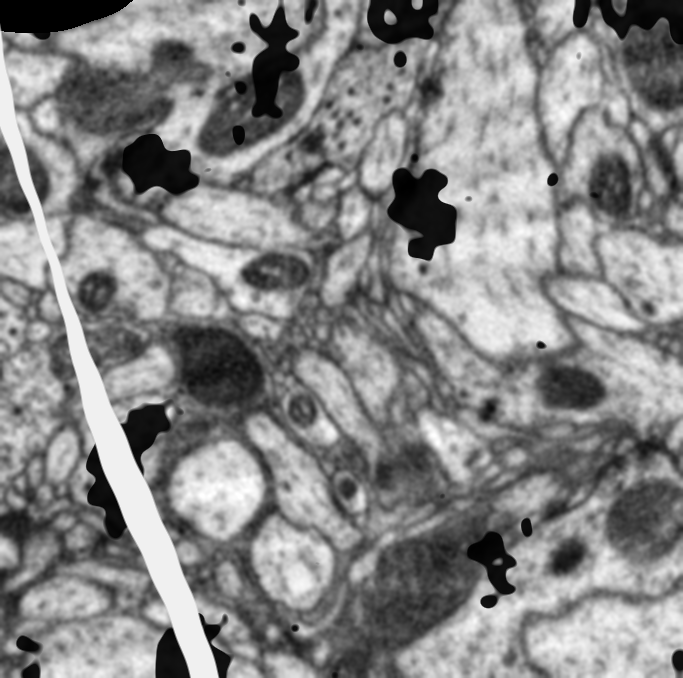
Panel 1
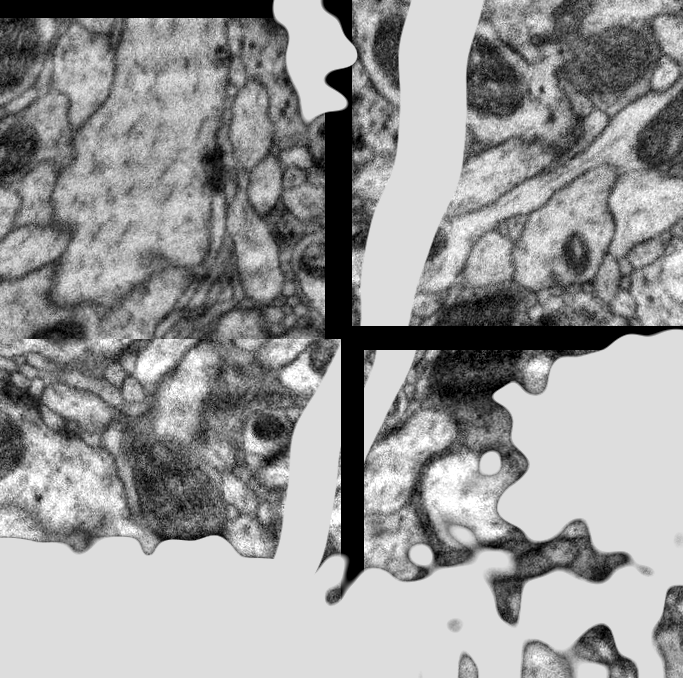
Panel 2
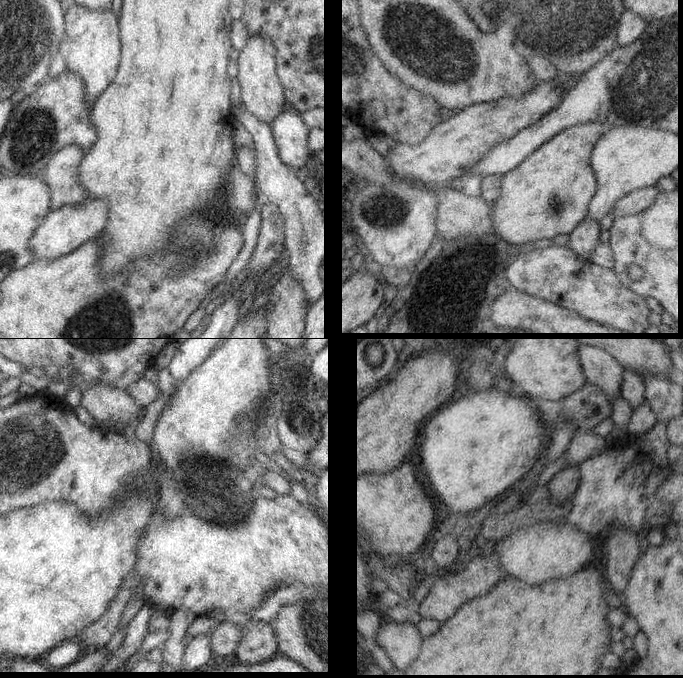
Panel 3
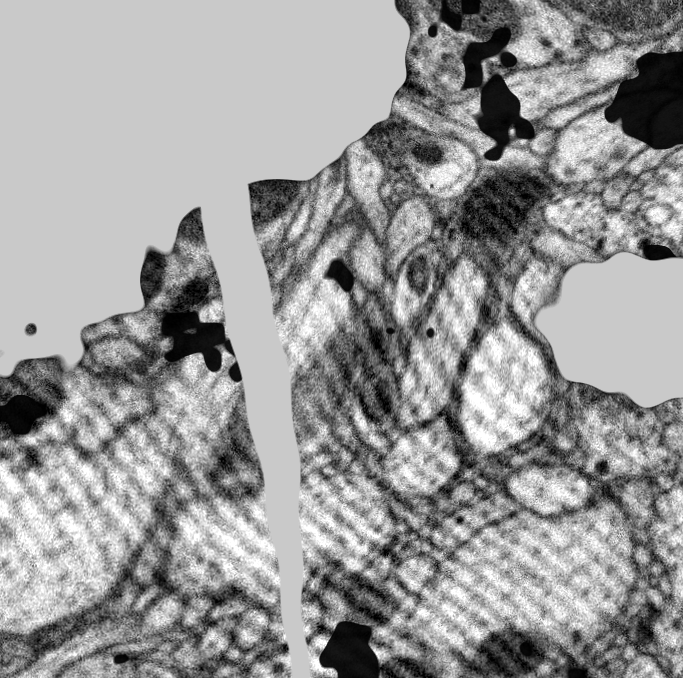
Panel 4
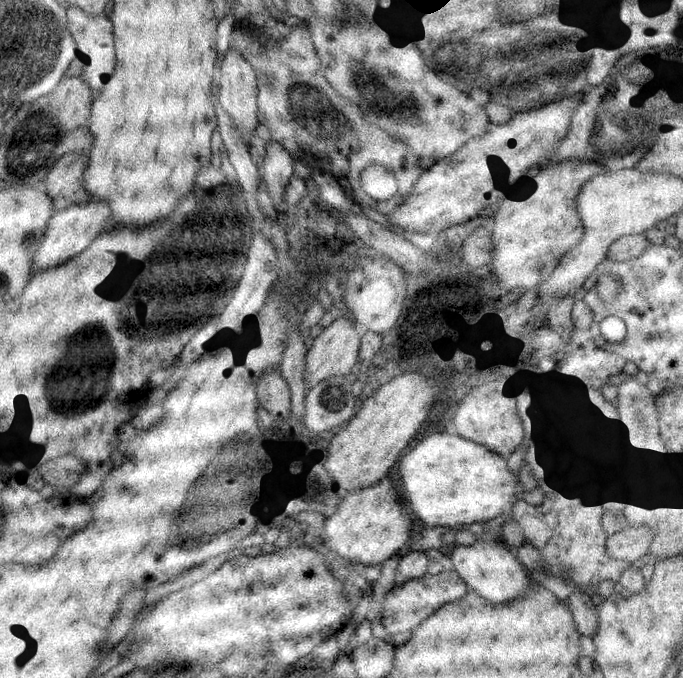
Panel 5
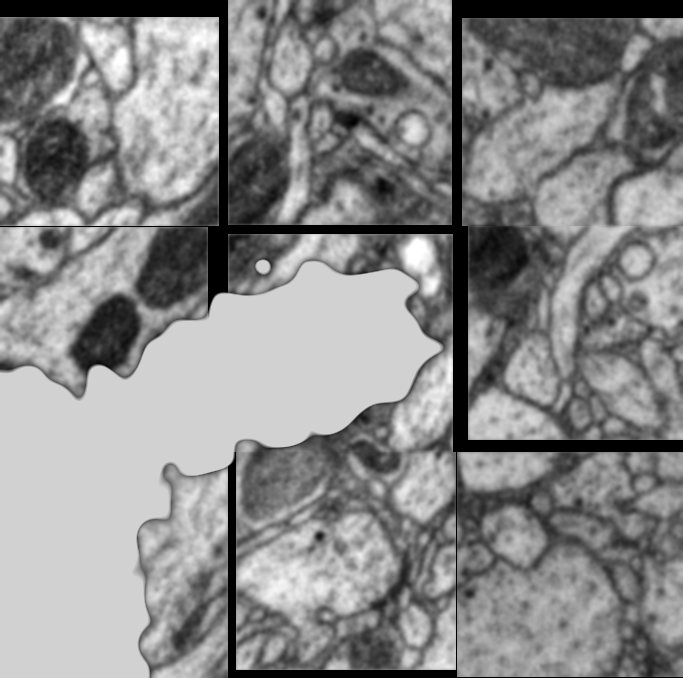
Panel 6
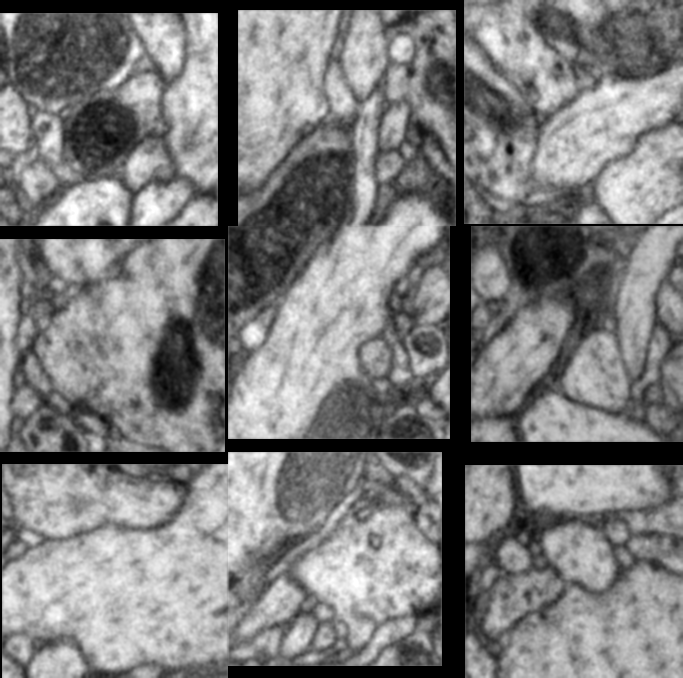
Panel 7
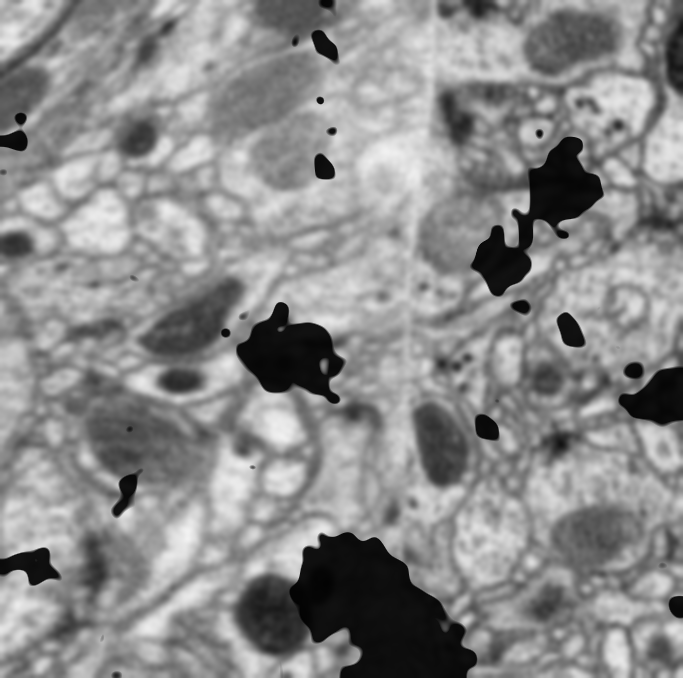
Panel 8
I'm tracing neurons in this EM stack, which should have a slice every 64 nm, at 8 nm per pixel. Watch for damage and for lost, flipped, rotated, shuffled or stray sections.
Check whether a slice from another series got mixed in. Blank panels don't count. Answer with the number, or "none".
8

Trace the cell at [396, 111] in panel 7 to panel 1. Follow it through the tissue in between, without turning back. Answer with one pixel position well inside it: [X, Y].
[353, 212]

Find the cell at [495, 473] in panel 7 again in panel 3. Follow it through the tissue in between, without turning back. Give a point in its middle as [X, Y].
[391, 514]

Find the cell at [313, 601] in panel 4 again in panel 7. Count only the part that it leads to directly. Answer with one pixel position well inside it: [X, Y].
[370, 570]

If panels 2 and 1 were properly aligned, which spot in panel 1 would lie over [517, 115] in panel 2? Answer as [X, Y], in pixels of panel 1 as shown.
[200, 153]

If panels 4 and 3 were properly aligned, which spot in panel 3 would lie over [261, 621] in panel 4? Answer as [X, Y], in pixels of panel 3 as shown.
[246, 628]

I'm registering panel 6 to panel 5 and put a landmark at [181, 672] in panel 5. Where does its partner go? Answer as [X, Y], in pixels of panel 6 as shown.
[244, 626]

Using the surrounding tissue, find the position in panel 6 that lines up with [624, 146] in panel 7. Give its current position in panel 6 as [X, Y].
[565, 160]

